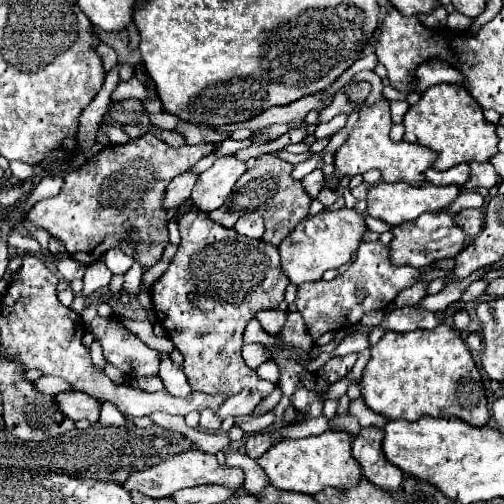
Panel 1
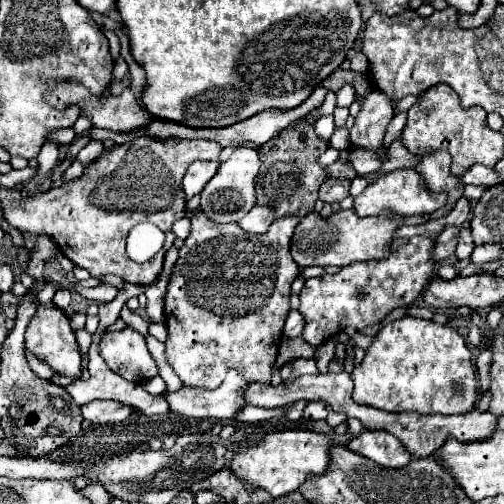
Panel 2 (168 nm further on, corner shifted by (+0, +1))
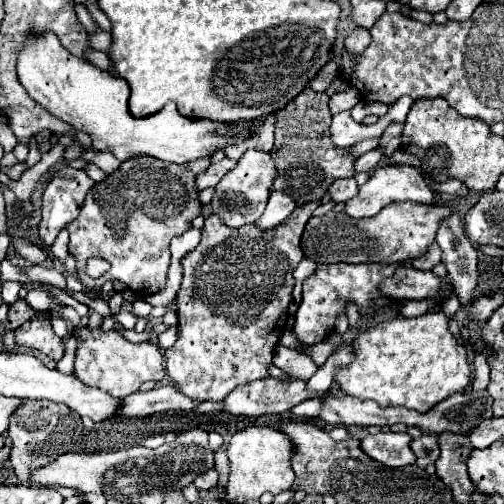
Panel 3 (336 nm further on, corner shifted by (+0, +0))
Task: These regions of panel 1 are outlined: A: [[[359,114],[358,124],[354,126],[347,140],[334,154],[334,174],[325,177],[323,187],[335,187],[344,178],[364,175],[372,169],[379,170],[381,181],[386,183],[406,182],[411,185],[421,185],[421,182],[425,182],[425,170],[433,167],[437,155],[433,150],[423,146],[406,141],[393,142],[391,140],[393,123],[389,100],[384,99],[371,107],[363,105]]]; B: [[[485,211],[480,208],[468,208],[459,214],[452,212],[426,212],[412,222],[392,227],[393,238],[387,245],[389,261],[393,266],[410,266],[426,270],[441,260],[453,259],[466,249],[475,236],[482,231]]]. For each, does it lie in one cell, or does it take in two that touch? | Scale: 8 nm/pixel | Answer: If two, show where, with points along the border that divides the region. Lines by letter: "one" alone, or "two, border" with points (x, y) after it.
A: one
B: two, border (456, 215), (456, 224), (471, 240)

